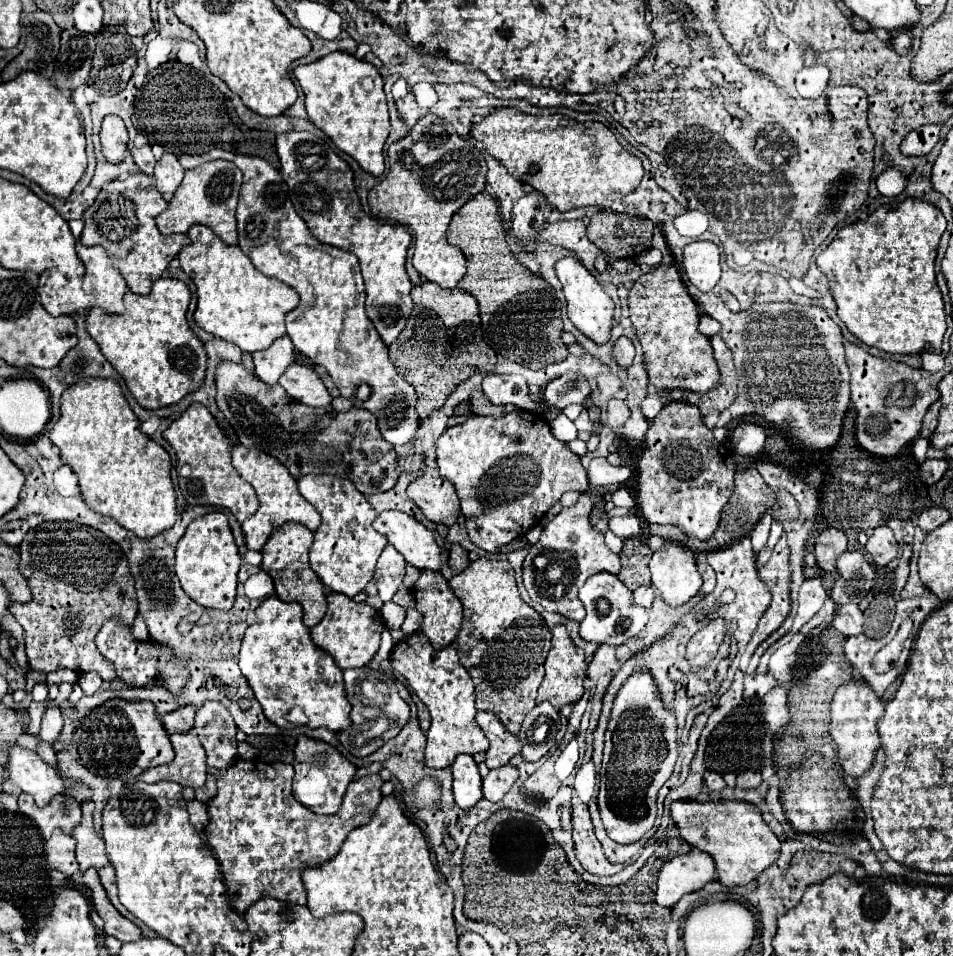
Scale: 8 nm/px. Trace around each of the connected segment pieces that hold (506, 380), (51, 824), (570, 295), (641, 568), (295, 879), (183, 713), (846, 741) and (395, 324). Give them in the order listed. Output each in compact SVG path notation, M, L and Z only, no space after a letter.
M488 374L482 380L482 392L486 398L496 404L514 404L516 408L522 410L538 410L538 402L530 400L528 396L528 386L522 376L500 376L500 374Z
M20 794L18 806L20 806L22 814L26 814L30 820L34 820L34 824L38 826L38 832L44 840L48 840L56 828L60 828L64 834L72 834L76 824L80 824L80 818L82 818L80 802L70 794L54 796L52 802L46 804L44 808L40 808L32 800L32 796Z
M560 258L554 264L554 272L556 272L558 280L562 282L564 296L568 302L568 318L572 320L572 324L582 334L596 340L598 344L606 342L610 338L612 316L614 316L614 302L610 300L610 296L604 292L604 288L598 284L598 280L576 258Z
M628 538L624 540L624 548L620 552L622 568L618 572L618 578L626 584L626 588L634 590L642 584L650 584L650 568L648 562L652 558L652 548L640 540L640 538Z
M238 758L232 766L228 766L216 778L218 792L214 798L210 798L206 802L208 824L204 828L204 834L206 834L210 848L214 850L216 858L218 858L218 862L220 862L226 888L228 888L230 898L232 898L232 906L240 914L244 914L256 900L260 900L264 896L306 906L302 868L322 866L322 862L332 860L338 854L338 850L342 848L342 842L346 840L348 832L358 828L358 826L364 826L370 820L370 816L374 814L374 810L382 798L382 792L380 792L382 778L378 774L364 776L364 778L352 780L352 784L348 784L342 806L336 814L318 816L312 810L304 808L294 798L292 776L294 776L294 770L290 764L284 764L284 762L266 764L266 762L258 762L258 760Z
M182 706L180 710L176 708L176 710L168 712L168 714L164 714L160 720L162 720L168 734L188 732L194 726L194 714L196 714L194 706Z
M852 680L850 684L844 684L838 688L834 700L832 700L832 722L830 722L830 736L838 746L838 758L842 770L852 776L854 780L864 776L876 758L876 750L880 746L878 736L878 718L884 714L882 700L868 688L866 682Z
M286 132L276 138L276 152L282 164L282 176L290 188L292 204L306 220L312 236L322 244L336 246L358 256L366 284L366 314L378 330L382 342L390 346L404 330L414 306L410 298L412 282L404 266L412 240L410 232L404 230L404 226L364 218L354 190L354 172L334 152L330 138L318 138L310 132Z

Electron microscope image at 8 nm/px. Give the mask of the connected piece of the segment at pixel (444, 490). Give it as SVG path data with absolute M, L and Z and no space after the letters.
M430 468L420 478L416 478L408 486L406 494L430 522L452 526L460 514L454 486L444 480L436 468Z

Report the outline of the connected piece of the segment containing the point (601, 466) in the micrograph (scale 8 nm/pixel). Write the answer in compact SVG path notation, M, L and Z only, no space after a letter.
M592 458L588 464L588 480L596 488L622 484L628 478L632 478L632 470L628 466L612 466L606 458Z

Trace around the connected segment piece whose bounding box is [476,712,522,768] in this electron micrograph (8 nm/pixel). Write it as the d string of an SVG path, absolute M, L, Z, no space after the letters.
M478 712L476 714L478 726L484 730L486 738L490 740L490 748L486 750L486 766L500 768L510 762L512 756L520 754L520 740L504 728L504 724L492 712Z

